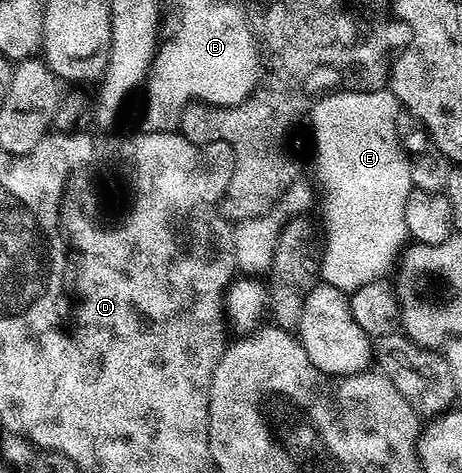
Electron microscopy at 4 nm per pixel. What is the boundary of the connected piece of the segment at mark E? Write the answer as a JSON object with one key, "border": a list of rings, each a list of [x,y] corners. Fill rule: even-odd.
{"border":[[[383,87],[366,92],[330,92],[311,104],[308,111],[310,125],[314,128],[314,157],[318,160],[318,173],[330,192],[330,205],[334,208],[330,217],[330,242],[326,245],[326,254],[321,254],[320,269],[326,272],[325,284],[353,291],[364,283],[385,278],[408,237],[404,203],[408,203],[414,184],[410,174],[411,158],[408,153],[406,157],[402,141],[398,138],[400,106],[396,95]]]}

